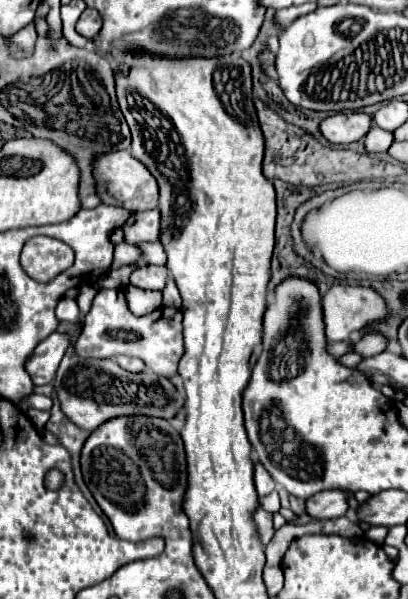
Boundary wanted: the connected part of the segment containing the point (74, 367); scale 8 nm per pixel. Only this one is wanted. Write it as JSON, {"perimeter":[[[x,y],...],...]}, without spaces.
{"perimeter":[[[59,322],[57,332],[71,336],[71,344],[59,364],[53,386],[57,390],[65,416],[69,416],[69,420],[73,420],[77,426],[93,432],[107,420],[119,416],[155,416],[171,420],[183,410],[185,398],[169,378],[157,376],[151,370],[137,374],[127,372],[111,358],[109,360],[81,358],[75,352],[75,342],[81,334],[81,328],[77,328],[77,324]]]}

